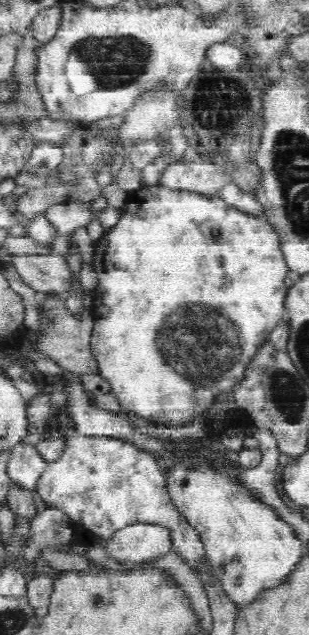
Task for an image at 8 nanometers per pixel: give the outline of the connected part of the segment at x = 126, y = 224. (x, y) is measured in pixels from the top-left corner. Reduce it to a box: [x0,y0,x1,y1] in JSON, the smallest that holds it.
[91,185,290,427]

